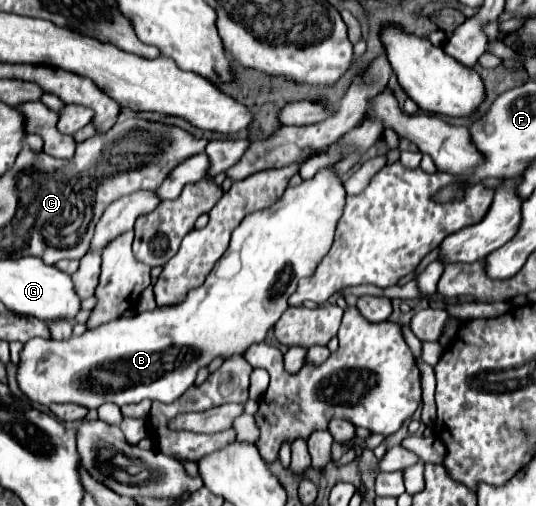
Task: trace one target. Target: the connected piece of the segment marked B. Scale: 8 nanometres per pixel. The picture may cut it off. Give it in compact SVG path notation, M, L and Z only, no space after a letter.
M320 169L312 179L306 179L302 181L298 187L288 187L286 193L282 195L282 199L278 201L278 205L272 205L268 209L262 209L262 211L256 211L256 213L250 213L232 233L232 241L230 241L230 247L228 251L220 257L220 261L214 265L214 269L208 273L206 281L192 289L186 299L182 303L176 303L176 305L168 305L168 307L156 307L154 311L146 311L146 313L138 313L136 317L132 319L126 319L126 317L120 317L120 319L114 319L110 323L104 323L96 329L90 329L86 331L84 335L80 337L70 337L68 341L56 341L56 339L30 339L24 349L22 349L22 355L20 355L20 365L18 365L18 385L20 389L24 391L24 395L34 401L34 403L40 403L40 405L50 405L50 403L76 403L76 405L82 405L82 407L100 407L102 403L116 403L118 407L122 405L128 405L128 403L140 403L144 399L150 399L150 401L160 401L160 403L172 403L176 401L178 397L182 397L182 393L186 393L186 389L190 389L196 381L196 373L202 369L202 367L208 367L216 357L222 357L222 359L230 359L232 355L244 355L246 349L254 343L264 343L266 337L268 337L268 331L274 329L274 325L278 323L278 319L282 317L282 313L288 309L288 297L296 291L298 287L298 281L304 279L304 277L310 277L314 275L314 269L318 267L318 261L330 251L330 245L332 245L332 237L334 237L334 229L336 229L336 223L342 215L342 207L344 207L344 199L346 199L346 191L344 191L344 185L342 185L342 179L340 175L334 171L334 169Z

